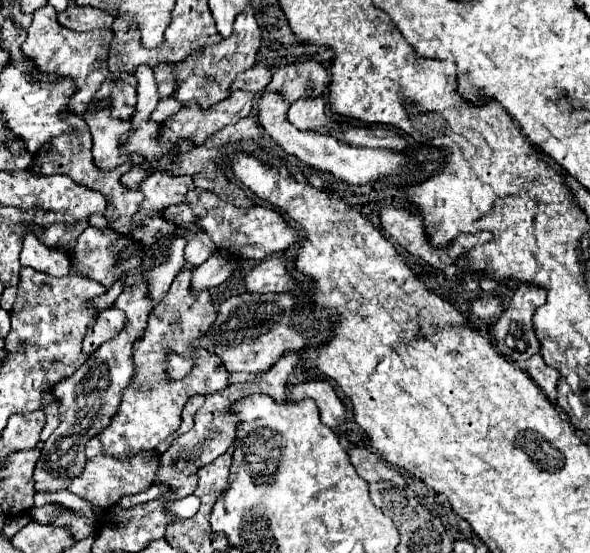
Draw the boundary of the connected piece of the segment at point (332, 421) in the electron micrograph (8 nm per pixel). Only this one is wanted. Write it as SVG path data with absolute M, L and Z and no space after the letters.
M310 381L310 383L288 385L288 391L292 393L292 401L302 401L306 397L312 399L320 411L320 421L324 425L336 429L346 421L344 405L328 381Z

